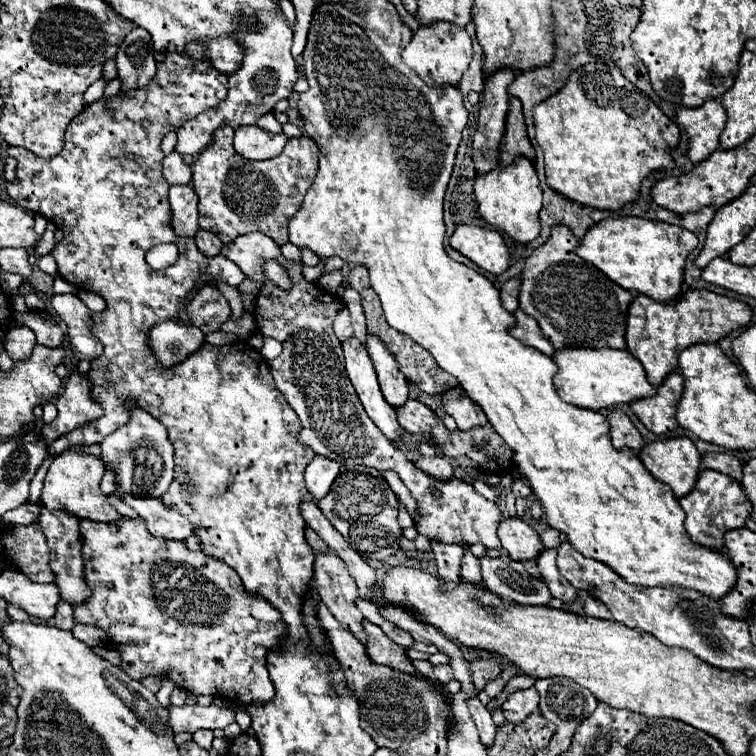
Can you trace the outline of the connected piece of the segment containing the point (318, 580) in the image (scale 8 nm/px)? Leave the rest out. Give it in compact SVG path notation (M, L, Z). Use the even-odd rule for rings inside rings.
M320 553L314 563L314 589L320 595L320 601L328 605L332 615L348 629L360 643L364 643L364 631L360 631L362 613L356 607L358 591L356 583L348 575L348 569L336 555Z

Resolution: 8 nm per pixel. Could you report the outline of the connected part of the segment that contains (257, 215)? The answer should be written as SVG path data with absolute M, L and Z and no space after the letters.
M220 127L192 165L200 227L216 233L222 243L230 243L250 231L260 231L282 245L288 241L288 219L298 211L318 171L318 147L308 135L300 135L288 139L280 155L268 161L248 161L234 151L232 139L234 129Z

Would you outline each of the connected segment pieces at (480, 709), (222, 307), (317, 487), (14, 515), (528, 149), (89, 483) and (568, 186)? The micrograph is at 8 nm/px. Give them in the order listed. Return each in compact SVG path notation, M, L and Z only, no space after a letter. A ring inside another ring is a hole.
M470 697L468 699L468 709L474 717L474 723L478 727L480 733L480 741L484 747L492 747L494 743L494 735L496 735L496 725L492 721L492 715L486 711L486 707L478 701L478 697Z
M204 285L186 309L190 323L206 333L218 331L220 325L230 319L230 305L226 297L212 285Z
M314 457L310 461L304 473L304 481L306 481L308 493L312 495L312 503L318 505L320 499L328 495L338 471L340 471L340 463L336 461L328 461L324 457Z
M24 503L24 507L16 507L4 515L4 523L10 525L32 525L38 521L40 515L40 503Z
M516 97L510 99L510 111L508 111L506 135L504 135L502 149L506 153L510 153L512 157L522 155L530 161L536 159L536 151L532 149L532 145L528 141L528 135L526 135L526 123L524 123L524 117L522 117L522 103Z
M64 451L58 455L44 479L44 489L40 495L40 501L50 511L68 511L76 515L78 519L90 519L90 521L104 521L104 523L116 523L122 519L122 515L114 509L114 505L108 503L106 495L100 491L100 479L104 475L104 465L100 457L84 455L78 451Z
M588 63L570 75L566 87L534 107L536 141L546 161L546 183L552 191L576 203L618 211L626 203L634 203L640 183L658 169L674 169L670 149L680 141L680 129L670 121L640 89L624 79L616 67L606 63Z

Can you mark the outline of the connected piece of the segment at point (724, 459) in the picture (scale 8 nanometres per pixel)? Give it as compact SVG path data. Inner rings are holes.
M706 453L702 457L702 467L720 471L720 473L724 473L736 481L742 479L742 463L728 453Z

